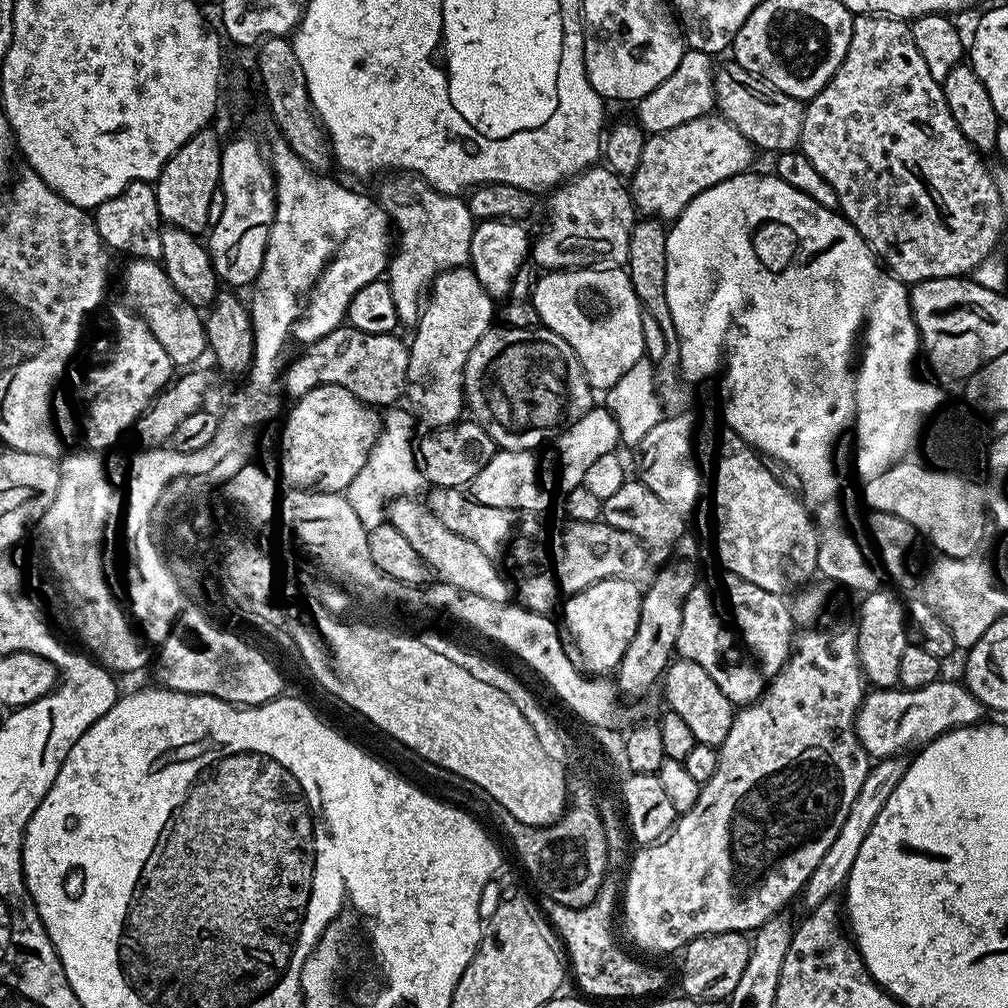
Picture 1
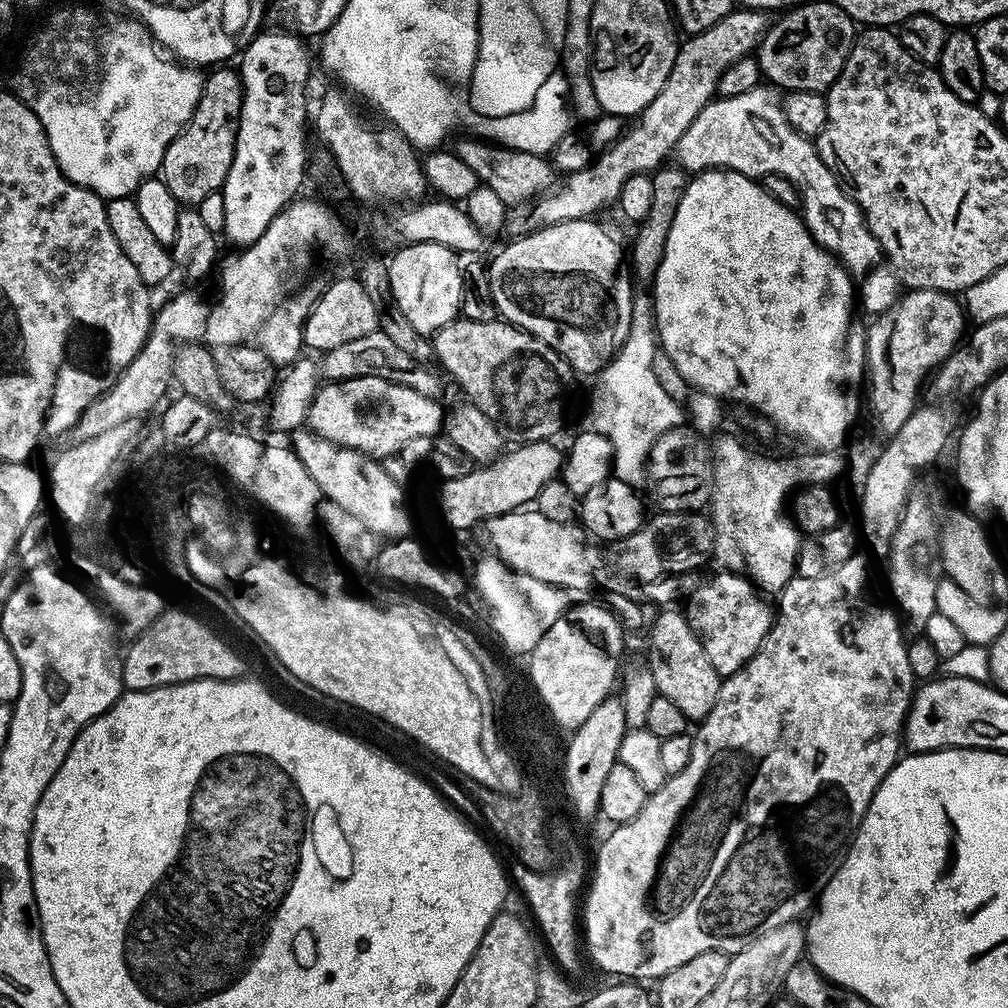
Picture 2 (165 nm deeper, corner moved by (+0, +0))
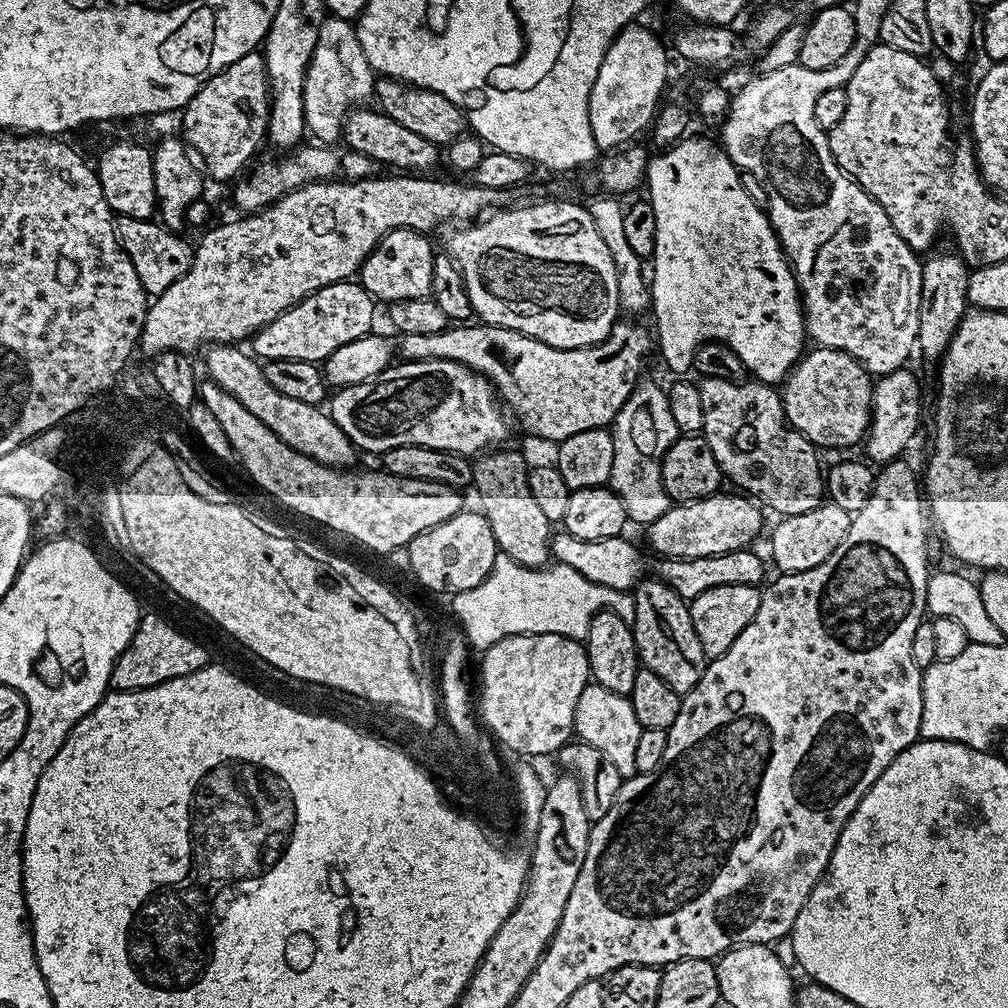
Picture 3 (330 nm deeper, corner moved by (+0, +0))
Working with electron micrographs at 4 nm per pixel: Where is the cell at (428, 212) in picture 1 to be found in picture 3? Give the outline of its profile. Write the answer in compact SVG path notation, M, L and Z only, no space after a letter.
M325 19L318 30L318 46L310 58L304 79L302 104L305 129L311 135L313 132L317 136L313 137L321 145L335 145L335 140L341 139L350 106L367 105L373 99L377 79L377 73L373 72L366 58L366 50L362 50L362 42L358 42L355 23L351 20Z

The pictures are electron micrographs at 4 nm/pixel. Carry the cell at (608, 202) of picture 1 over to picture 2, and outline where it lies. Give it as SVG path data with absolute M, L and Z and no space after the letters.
M471 134L461 135L460 138L461 140L454 145L456 156L462 158L462 162L470 166L470 170L474 170L477 181L483 187L494 190L494 194L502 198L504 205L523 205L529 198L535 198L553 187L554 169L543 155L523 152L517 148L505 148L502 144L489 142Z

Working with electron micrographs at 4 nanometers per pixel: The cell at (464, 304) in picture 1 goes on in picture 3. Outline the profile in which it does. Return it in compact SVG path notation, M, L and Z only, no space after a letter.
M399 228L387 232L378 246L364 259L358 273L359 283L377 301L422 300L431 293L434 262L434 249L427 235L409 228Z

